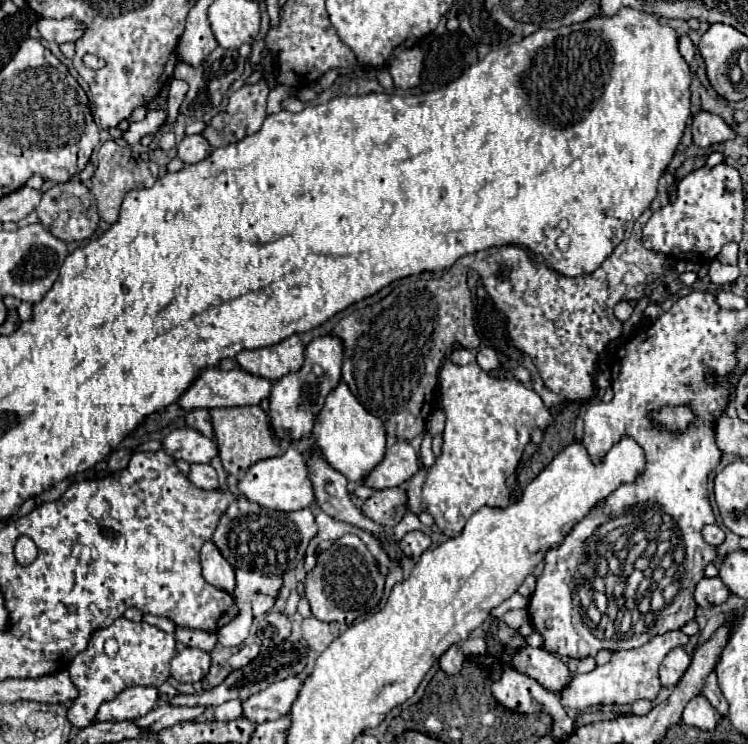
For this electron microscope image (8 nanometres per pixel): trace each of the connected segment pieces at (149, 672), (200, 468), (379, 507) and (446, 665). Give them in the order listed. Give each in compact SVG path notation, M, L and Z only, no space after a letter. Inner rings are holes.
M121 616L109 628L97 630L89 640L89 646L83 652L79 652L67 668L73 684L81 690L81 694L73 700L67 712L69 722L77 728L85 728L93 724L93 714L97 714L97 706L101 706L101 702L107 702L109 698L115 698L121 690L131 686L161 686L171 676L169 662L175 652L177 650L173 634L163 632L147 622L135 624ZM109 638L117 640L119 644L115 658L109 658L103 650L103 644Z
M191 464L187 478L203 490L215 490L217 488L217 472L211 464Z
M397 486L397 488L383 488L383 490L375 490L375 494L371 498L367 498L363 502L361 512L367 518L373 518L373 522L377 522L379 526L395 526L405 510L405 488Z
M453 644L445 654L443 658L439 658L439 666L443 668L443 672L447 674L457 674L457 670L461 670L461 664L463 664L465 656L461 652L461 646Z

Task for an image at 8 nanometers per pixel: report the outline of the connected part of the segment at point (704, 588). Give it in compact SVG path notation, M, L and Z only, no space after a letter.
M703 578L693 592L693 598L697 606L701 608L711 608L715 604L723 604L729 596L727 586L721 582L721 578Z

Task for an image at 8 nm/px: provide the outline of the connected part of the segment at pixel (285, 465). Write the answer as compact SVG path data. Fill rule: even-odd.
M287 448L281 456L275 456L275 458L265 458L265 460L259 460L255 464L251 464L241 480L237 482L237 488L239 492L251 500L251 502L257 502L259 506L263 508L271 508L271 510L285 510L285 512L291 512L291 510L301 510L305 506L311 506L315 502L315 496L313 496L313 486L309 482L309 472L307 472L307 462L303 458L301 452L297 452L295 448Z

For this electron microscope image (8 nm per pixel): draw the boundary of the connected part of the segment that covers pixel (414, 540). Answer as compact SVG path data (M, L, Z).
M407 532L401 538L401 552L411 560L417 560L429 546L431 546L431 538L423 532Z

